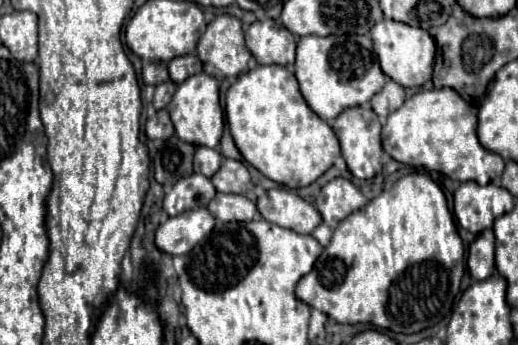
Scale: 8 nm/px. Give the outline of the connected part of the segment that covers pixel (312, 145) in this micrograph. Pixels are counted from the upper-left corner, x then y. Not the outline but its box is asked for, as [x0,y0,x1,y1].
[225,66,341,190]

